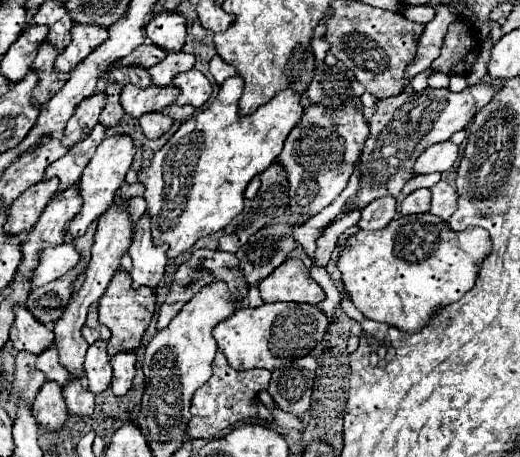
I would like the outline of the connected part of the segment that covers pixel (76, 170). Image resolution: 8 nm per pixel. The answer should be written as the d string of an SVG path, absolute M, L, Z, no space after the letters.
M95 125L93 133L85 141L77 143L75 147L71 147L59 161L55 161L55 165L47 167L45 179L57 177L61 181L59 191L65 191L65 189L73 187L79 181L79 177L83 173L83 167L91 161L97 145L103 141L105 135L107 135L105 127L103 125Z

